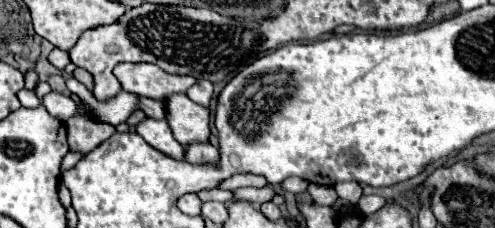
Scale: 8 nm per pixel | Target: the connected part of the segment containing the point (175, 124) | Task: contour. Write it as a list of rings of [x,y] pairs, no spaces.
[[[172,94],[166,102],[166,122],[174,138],[186,146],[192,142],[208,142],[210,112],[208,108],[192,102],[186,94]]]

